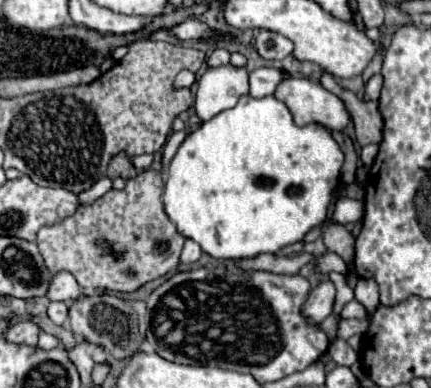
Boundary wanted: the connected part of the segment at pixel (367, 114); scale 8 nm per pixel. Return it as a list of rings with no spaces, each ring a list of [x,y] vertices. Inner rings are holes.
[[[349,89],[339,91],[339,97],[345,103],[347,111],[353,115],[359,145],[365,147],[367,143],[379,143],[383,139],[383,117],[377,101],[361,101]]]

